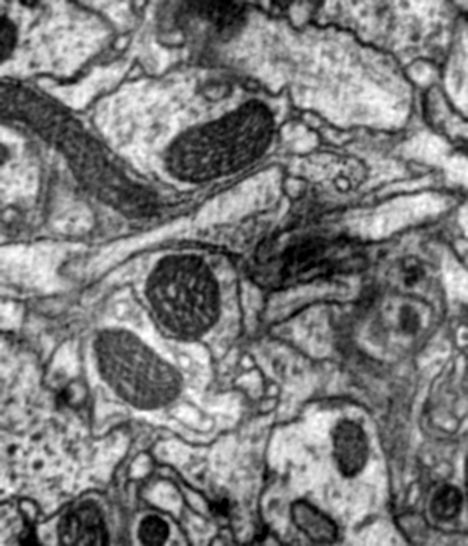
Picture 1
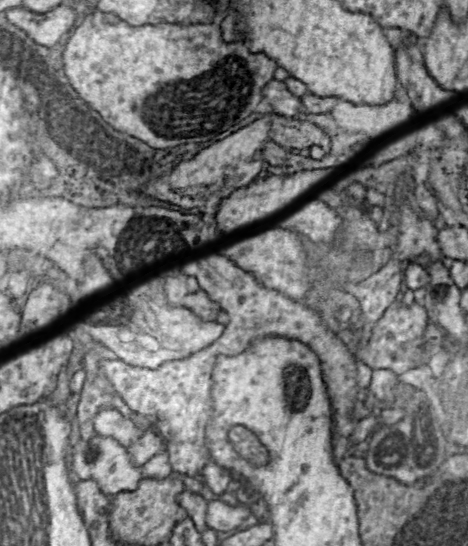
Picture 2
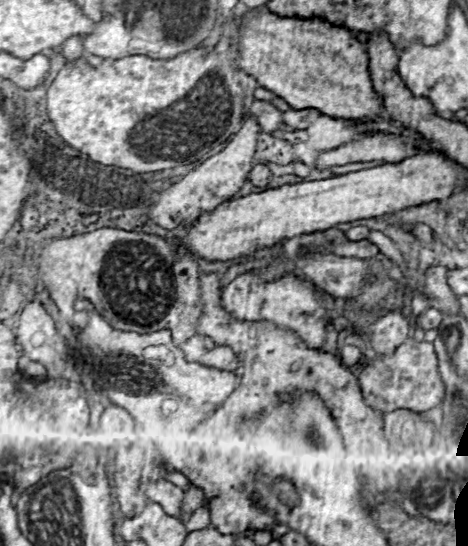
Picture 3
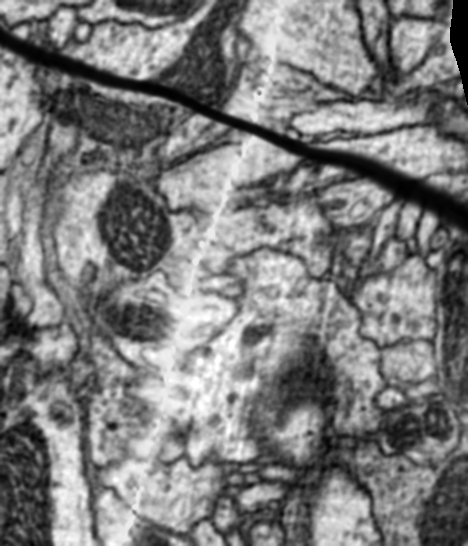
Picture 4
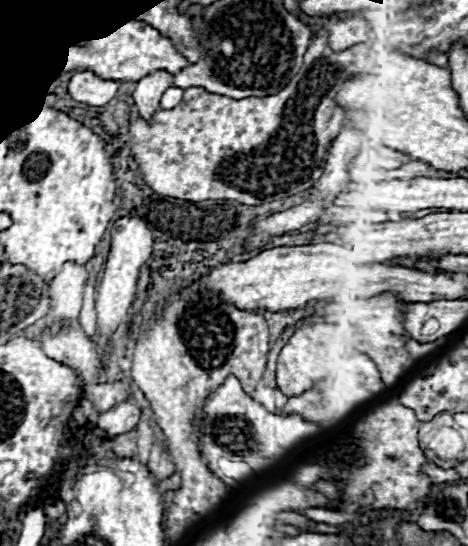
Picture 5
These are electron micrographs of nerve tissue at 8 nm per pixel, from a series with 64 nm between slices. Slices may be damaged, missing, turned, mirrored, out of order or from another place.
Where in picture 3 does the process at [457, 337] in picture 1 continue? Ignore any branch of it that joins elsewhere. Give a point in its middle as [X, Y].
[432, 319]

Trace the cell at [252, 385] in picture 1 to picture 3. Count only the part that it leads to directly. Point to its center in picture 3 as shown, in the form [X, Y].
[221, 358]

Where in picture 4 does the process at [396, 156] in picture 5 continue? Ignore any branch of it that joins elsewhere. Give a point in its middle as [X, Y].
[292, 79]

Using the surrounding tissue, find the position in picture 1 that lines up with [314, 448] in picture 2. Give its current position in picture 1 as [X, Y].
[372, 511]

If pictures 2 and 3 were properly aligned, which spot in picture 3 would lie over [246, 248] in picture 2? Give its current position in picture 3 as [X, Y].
[256, 303]

